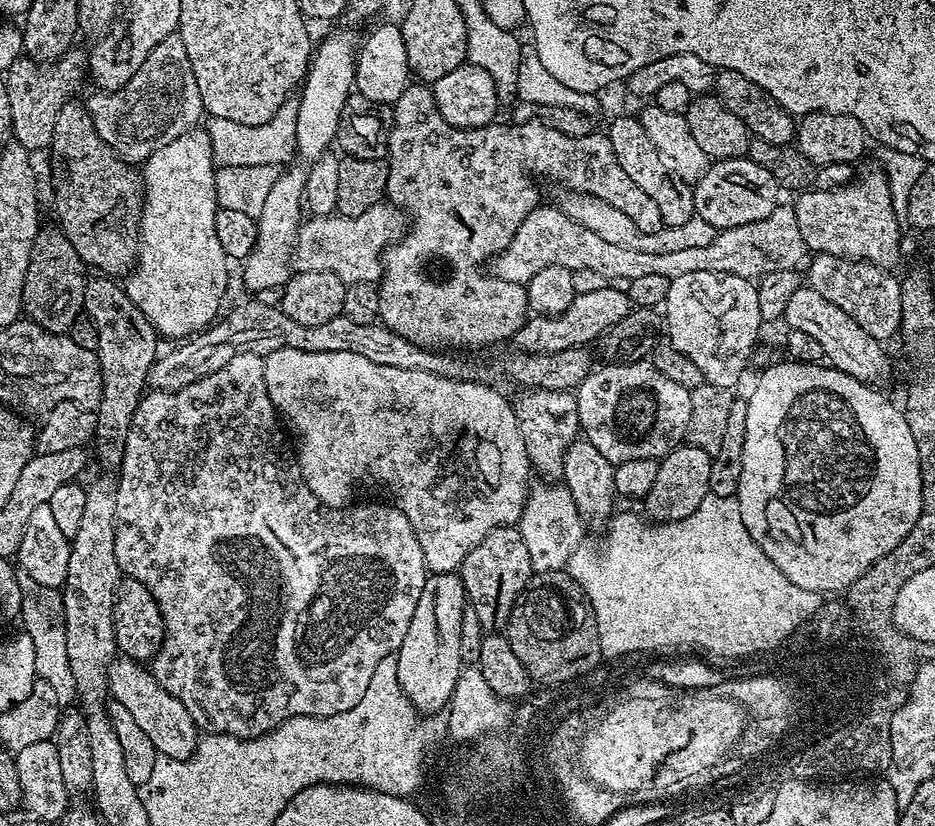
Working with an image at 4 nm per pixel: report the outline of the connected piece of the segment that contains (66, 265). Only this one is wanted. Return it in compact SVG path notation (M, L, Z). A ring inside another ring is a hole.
M41 227L32 240L30 262L22 286L23 315L38 326L57 334L71 333L76 319L84 310L86 265L80 260L66 234L59 227Z

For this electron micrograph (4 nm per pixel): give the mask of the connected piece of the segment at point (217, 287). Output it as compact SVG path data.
M204 130L182 134L182 138L170 142L170 146L162 146L162 150L142 164L144 208L139 257L122 287L157 333L169 336L172 342L204 331L225 307L230 261L222 250L222 242L218 242L218 230L214 230L218 207L216 170L210 138Z

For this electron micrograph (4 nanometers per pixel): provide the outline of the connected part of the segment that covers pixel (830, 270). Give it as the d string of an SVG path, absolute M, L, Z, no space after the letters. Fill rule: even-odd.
M825 252L811 257L812 265L806 272L807 287L818 290L822 298L839 306L866 334L875 340L888 342L892 335L900 332L902 322L902 290L900 280L892 277L887 267L871 264L869 260L852 260L849 256L835 256Z

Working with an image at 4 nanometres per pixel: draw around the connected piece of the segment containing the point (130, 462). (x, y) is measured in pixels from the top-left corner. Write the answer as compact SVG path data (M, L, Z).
M258 352L238 354L234 358L230 358L230 362L226 366L222 366L222 370L214 370L214 374L206 374L202 378L198 378L198 382L190 382L190 386L179 388L177 392L152 390L141 399L138 410L132 419L130 434L126 438L124 461L120 463L118 469L116 501L118 502L118 510L116 511L114 554L118 558L120 571L124 576L142 582L142 586L146 586L146 590L150 590L150 594L154 594L154 598L158 602L158 610L164 619L164 641L150 661L152 676L171 696L178 698L182 702L182 706L186 706L186 710L190 710L190 718L194 718L197 725L209 724L212 727L209 729L213 733L222 736L249 740L274 730L282 722L286 722L295 716L333 716L358 706L358 702L362 702L362 694L366 694L366 686L370 686L370 678L374 675L378 662L382 662L382 658L387 656L395 656L396 651L402 646L402 638L406 638L406 630L410 630L410 618L414 618L414 610L418 607L418 598L422 598L422 586L426 586L430 575L428 568L424 565L422 546L418 546L414 526L410 526L410 518L406 518L406 514L402 514L402 510L395 508L392 503L360 504L361 502L356 502L351 505L349 510L348 508L328 508L321 500L314 498L310 486L306 486L306 482L302 478L300 463L296 460L293 445L286 439L286 432L277 417L276 407L270 402L270 394L266 390L264 356Z

